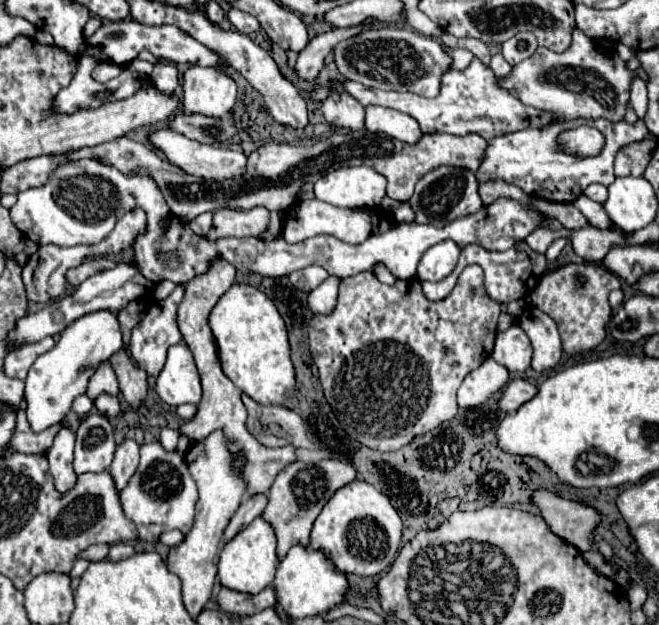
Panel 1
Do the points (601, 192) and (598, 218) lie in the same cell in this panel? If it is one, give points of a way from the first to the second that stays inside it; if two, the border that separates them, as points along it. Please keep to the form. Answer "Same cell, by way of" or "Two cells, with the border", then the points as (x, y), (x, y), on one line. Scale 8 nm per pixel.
Two cells, with the border (584, 194), (586, 197), (592, 199), (592, 201), (597, 201), (598, 203), (603, 204)

